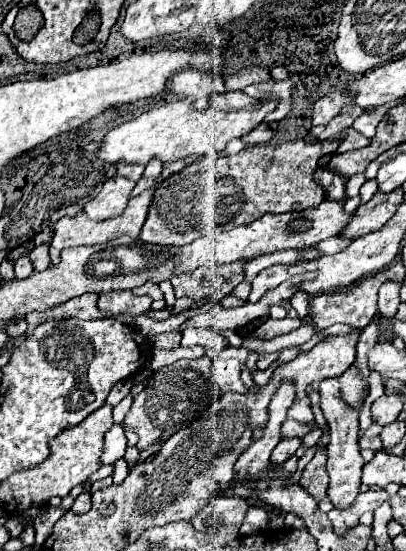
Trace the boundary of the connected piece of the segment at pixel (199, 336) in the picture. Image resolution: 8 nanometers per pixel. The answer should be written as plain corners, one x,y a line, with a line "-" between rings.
184,329
182,331
182,341
180,341
182,347
190,347
190,345
202,345
206,349
210,347
216,347
216,349
222,349
226,347
224,339
212,331
212,329

